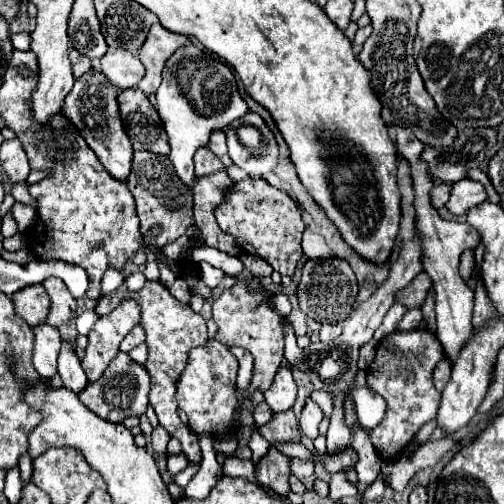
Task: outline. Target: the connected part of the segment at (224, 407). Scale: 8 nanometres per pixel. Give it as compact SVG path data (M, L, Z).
M210 340L204 346L198 346L188 356L188 366L184 368L176 400L178 406L188 416L188 426L194 434L212 434L212 436L228 436L234 430L234 412L238 408L238 394L236 394L236 374L238 374L238 360L232 352L216 342Z

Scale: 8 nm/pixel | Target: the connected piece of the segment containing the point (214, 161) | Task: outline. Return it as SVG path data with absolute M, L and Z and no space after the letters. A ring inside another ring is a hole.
M208 148L196 152L194 164L196 164L196 178L202 178L202 176L206 176L206 174L214 174L214 172L218 172L218 170L224 170L224 164L222 164L222 162L216 158L216 154L212 154Z

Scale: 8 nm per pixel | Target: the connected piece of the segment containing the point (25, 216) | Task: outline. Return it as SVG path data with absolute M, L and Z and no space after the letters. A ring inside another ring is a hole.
M16 202L16 204L12 206L10 212L12 212L12 218L16 220L20 232L24 232L28 226L32 226L32 222L34 222L34 214L36 214L36 210L34 210L32 206L22 204L22 202Z

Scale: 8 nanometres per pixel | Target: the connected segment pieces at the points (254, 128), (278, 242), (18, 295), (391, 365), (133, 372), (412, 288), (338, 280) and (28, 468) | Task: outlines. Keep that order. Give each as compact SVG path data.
M248 112L232 122L226 130L226 138L232 162L252 178L260 178L276 168L278 144L274 132L256 112Z
M264 180L236 182L234 190L216 210L216 220L224 232L236 238L242 252L264 258L282 276L294 274L294 268L302 258L300 238L306 226L302 222L296 202L288 194L280 192Z
M42 284L26 286L12 294L12 304L16 316L20 316L28 326L38 326L46 322L50 310L50 298Z
M392 332L378 342L376 358L366 372L366 386L388 402L384 420L376 428L368 430L368 436L382 460L400 456L414 440L414 434L436 416L440 392L432 384L432 370L442 358L444 348L440 340L428 332Z
M120 352L110 366L104 370L102 378L94 384L88 384L80 392L80 400L102 420L122 422L128 416L142 416L148 408L148 392L150 392L150 376L144 366L136 364L126 352Z
M422 272L420 276L416 276L406 288L398 290L394 296L394 302L406 306L406 308L420 308L424 298L426 298L426 290L432 286L430 278L426 276L426 272Z
M320 258L320 260L306 260L302 268L302 280L298 284L298 306L308 316L320 324L336 324L342 322L354 310L354 300L358 294L356 276L348 262L340 258Z
M24 454L18 462L18 468L20 468L20 478L22 478L22 486L26 486L30 482L30 476L32 476L32 458L28 454Z

